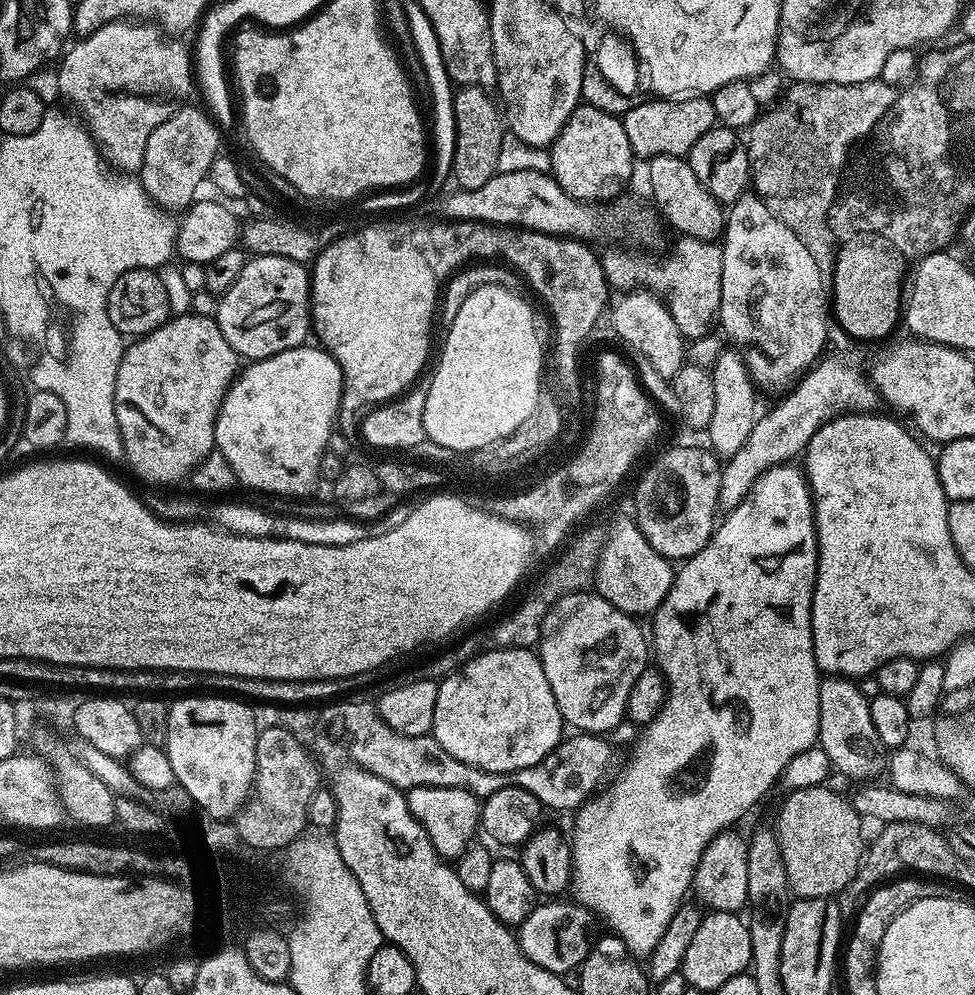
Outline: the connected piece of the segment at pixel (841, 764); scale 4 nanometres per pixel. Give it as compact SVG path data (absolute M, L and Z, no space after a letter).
M825 675L818 690L818 746L827 754L833 769L844 776L856 776L866 760L860 749L864 750L874 744L874 722L870 722L869 697L860 693L855 679L843 676Z

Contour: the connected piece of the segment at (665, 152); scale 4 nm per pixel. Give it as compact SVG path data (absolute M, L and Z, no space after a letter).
M692 94L687 98L651 98L638 102L624 115L626 138L630 138L633 157L654 156L687 157L688 151L716 124L716 115L711 99L704 94Z

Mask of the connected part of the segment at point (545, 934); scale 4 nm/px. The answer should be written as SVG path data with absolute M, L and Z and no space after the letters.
M564 902L537 903L532 913L518 926L520 949L526 958L530 958L530 962L542 966L542 970L557 974L575 973L590 951L587 920L590 912L576 902L560 903Z

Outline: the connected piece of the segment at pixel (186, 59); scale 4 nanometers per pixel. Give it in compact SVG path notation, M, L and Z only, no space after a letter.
M140 18L112 20L98 30L81 35L79 39L76 45L73 43L63 53L59 61L60 92L80 107L79 115L86 121L92 139L105 157L109 161L117 160L121 164L119 167L125 171L138 170L144 164L144 151L146 142L150 142L150 134L154 134L154 130L158 130L166 118L182 107L192 88L194 92L193 53L189 45L187 48L180 41L183 39L169 34L159 23L145 22Z

